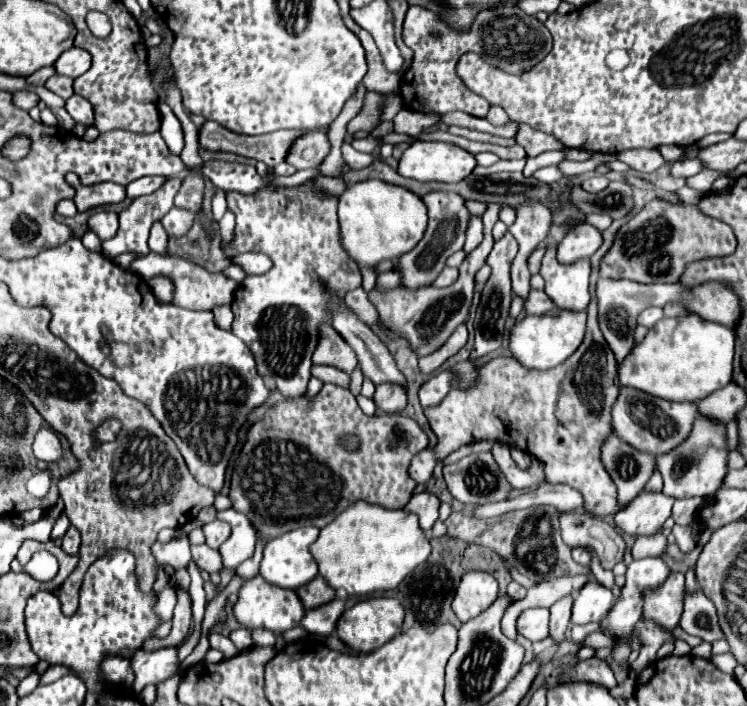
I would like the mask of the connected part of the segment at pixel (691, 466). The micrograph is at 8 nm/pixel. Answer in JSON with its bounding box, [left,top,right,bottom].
[656,416,728,498]

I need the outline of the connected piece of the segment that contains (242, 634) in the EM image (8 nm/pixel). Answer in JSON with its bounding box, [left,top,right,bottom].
[230,628,252,650]

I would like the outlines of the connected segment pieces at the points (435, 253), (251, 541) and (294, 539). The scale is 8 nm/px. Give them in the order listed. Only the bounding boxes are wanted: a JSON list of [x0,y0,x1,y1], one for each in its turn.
[[398,192,470,290],[218,508,258,568],[260,528,320,588]]

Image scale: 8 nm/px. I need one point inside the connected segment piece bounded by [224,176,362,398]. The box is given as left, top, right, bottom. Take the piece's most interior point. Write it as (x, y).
(274, 313)

